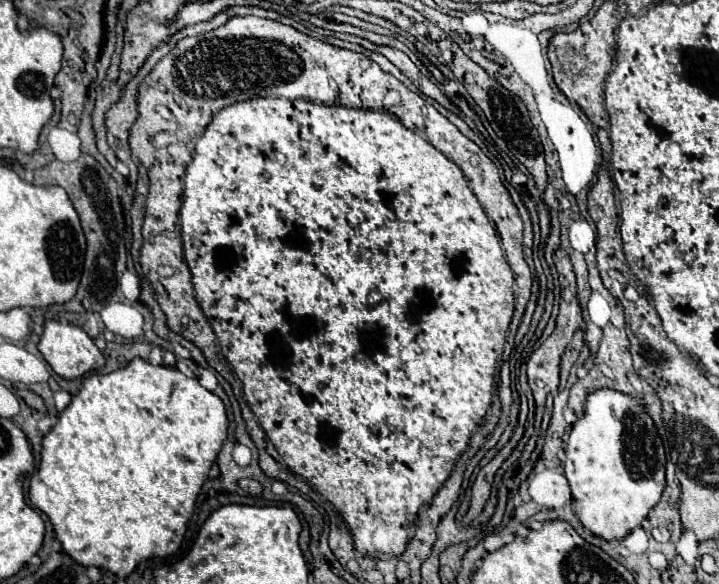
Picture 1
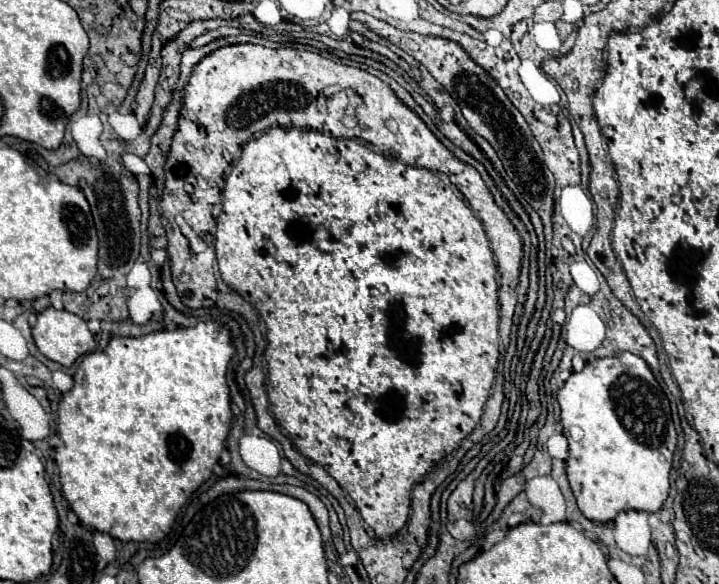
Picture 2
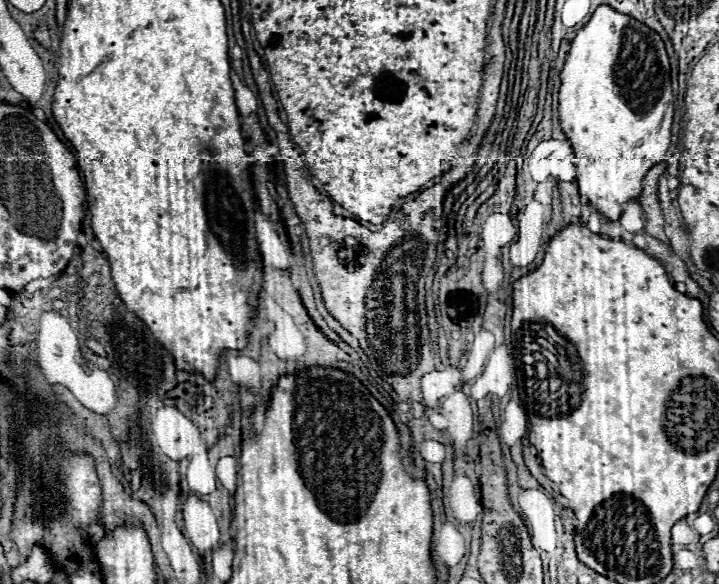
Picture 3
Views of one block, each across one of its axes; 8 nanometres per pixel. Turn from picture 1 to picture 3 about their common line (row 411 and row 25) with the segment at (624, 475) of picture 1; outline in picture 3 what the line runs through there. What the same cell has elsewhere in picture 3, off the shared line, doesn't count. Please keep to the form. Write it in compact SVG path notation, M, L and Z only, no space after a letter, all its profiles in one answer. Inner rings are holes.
M602 4L572 40L560 80L560 126L574 150L580 196L584 196L602 216L614 222L622 216L624 204L640 196L646 172L662 162L670 148L674 96L670 88L670 64L664 42L648 26Z

